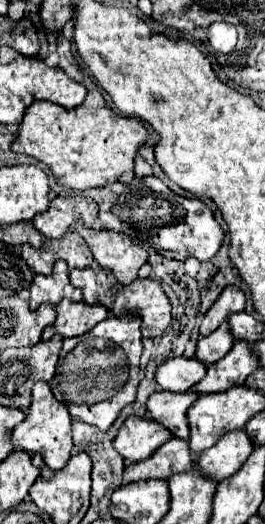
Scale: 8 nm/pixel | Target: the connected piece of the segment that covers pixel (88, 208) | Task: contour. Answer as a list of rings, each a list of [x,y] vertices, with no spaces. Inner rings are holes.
[[[57,196],[51,200],[47,212],[35,216],[33,226],[47,238],[63,236],[79,218],[85,220],[85,226],[93,226],[99,214],[99,204],[89,196]]]

